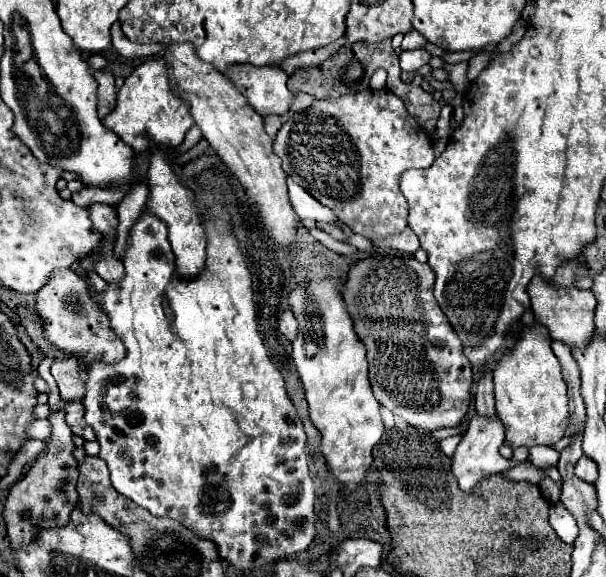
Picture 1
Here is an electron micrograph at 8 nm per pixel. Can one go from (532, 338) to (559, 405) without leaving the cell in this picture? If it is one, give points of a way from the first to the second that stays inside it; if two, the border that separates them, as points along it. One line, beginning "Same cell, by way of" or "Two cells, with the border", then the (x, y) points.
Same cell, by way of (522, 360)

